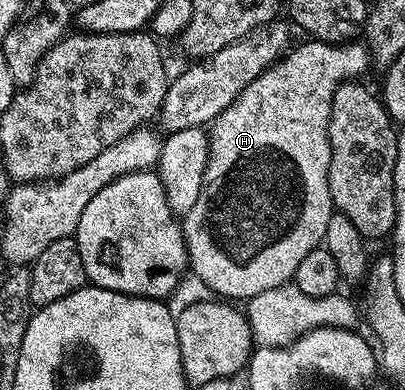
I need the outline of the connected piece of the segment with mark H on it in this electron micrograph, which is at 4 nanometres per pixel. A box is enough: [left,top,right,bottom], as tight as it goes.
[181,40,369,302]

